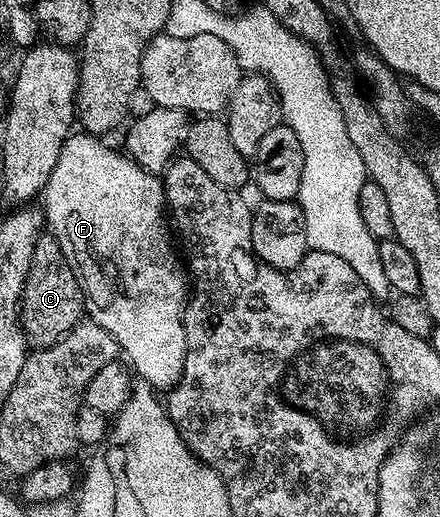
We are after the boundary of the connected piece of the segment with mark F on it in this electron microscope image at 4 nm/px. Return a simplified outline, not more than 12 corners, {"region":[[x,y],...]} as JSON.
{"region":[[70,134],[44,190],[88,319],[144,383],[183,374],[165,185]]}

